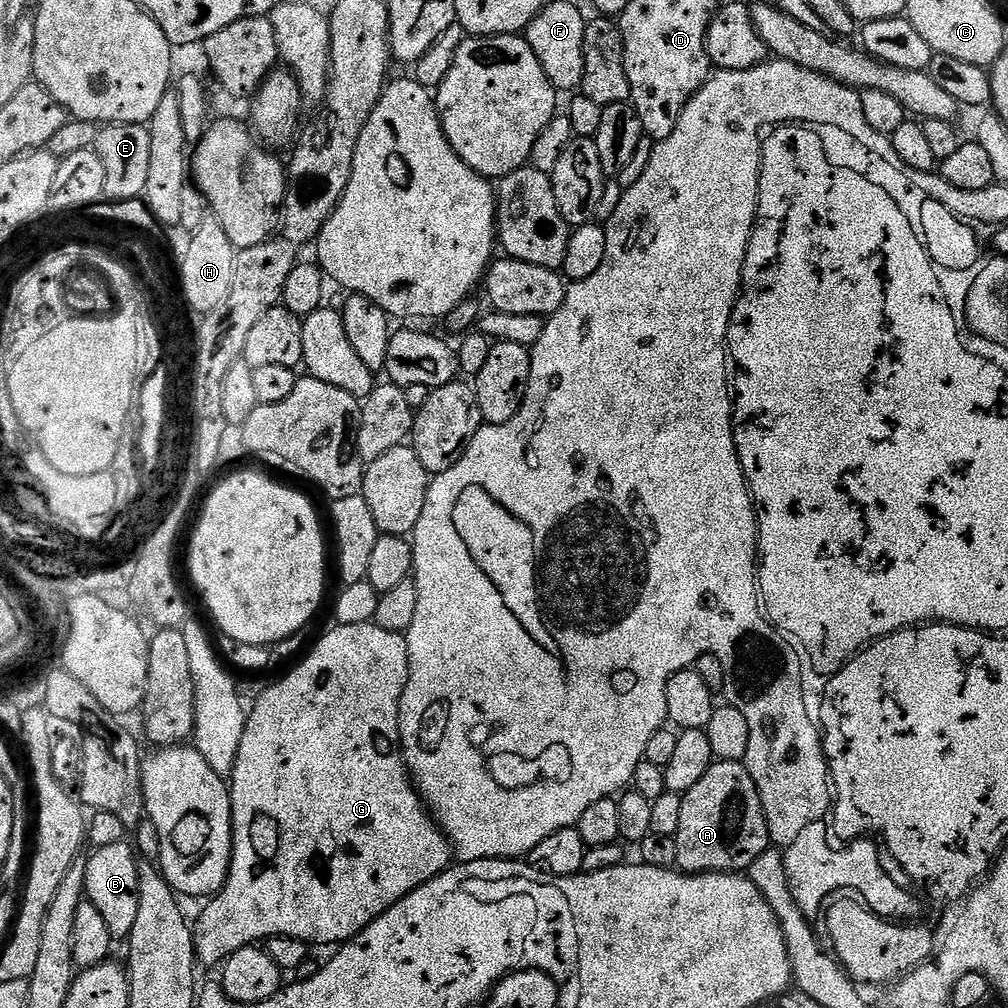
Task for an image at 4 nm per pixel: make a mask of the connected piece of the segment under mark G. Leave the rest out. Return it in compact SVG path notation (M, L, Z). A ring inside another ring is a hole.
M374 622L371 624L359 624L358 626L332 626L332 629L313 646L312 653L310 653L289 676L284 676L277 684L270 685L269 688L257 698L256 705L254 705L253 708L251 705L250 711L247 713L248 721L244 727L244 733L242 734L242 746L238 746L238 758L236 759L236 765L230 777L233 830L232 864L229 866L228 879L224 884L224 888L203 905L205 908L201 910L200 917L194 920L194 927L192 928L192 941L196 947L196 958L201 965L223 965L224 961L234 955L238 950L255 945L257 942L266 942L272 936L298 938L309 946L315 946L315 944L332 944L331 946L339 946L351 940L353 936L358 935L366 926L370 926L370 922L374 922L390 906L394 906L399 900L406 898L406 894L410 894L418 886L430 882L453 863L454 849L452 843L450 843L447 836L445 836L444 831L438 827L436 821L430 818L430 813L424 801L421 800L419 792L416 791L412 783L411 775L407 766L404 764L404 757L400 751L400 699L406 690L407 681L408 642L401 633L382 630L382 626L378 626Z

